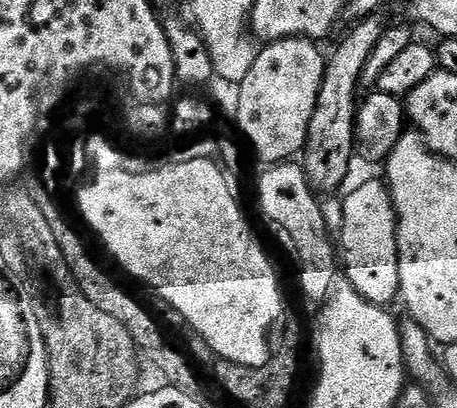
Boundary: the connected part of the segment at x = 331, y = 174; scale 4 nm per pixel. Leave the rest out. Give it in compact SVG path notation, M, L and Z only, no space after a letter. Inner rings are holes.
M366 18L356 25L357 28L337 48L337 53L328 57L325 65L325 73L322 76L322 86L318 94L318 102L315 106L314 116L311 118L309 128L309 139L303 151L303 167L305 177L309 179L310 185L318 193L333 192L349 176L349 163L355 156L355 125L357 122L357 109L359 107L359 96L357 100L357 86L362 83L361 75L372 51L382 35L387 32L387 26L381 18Z

